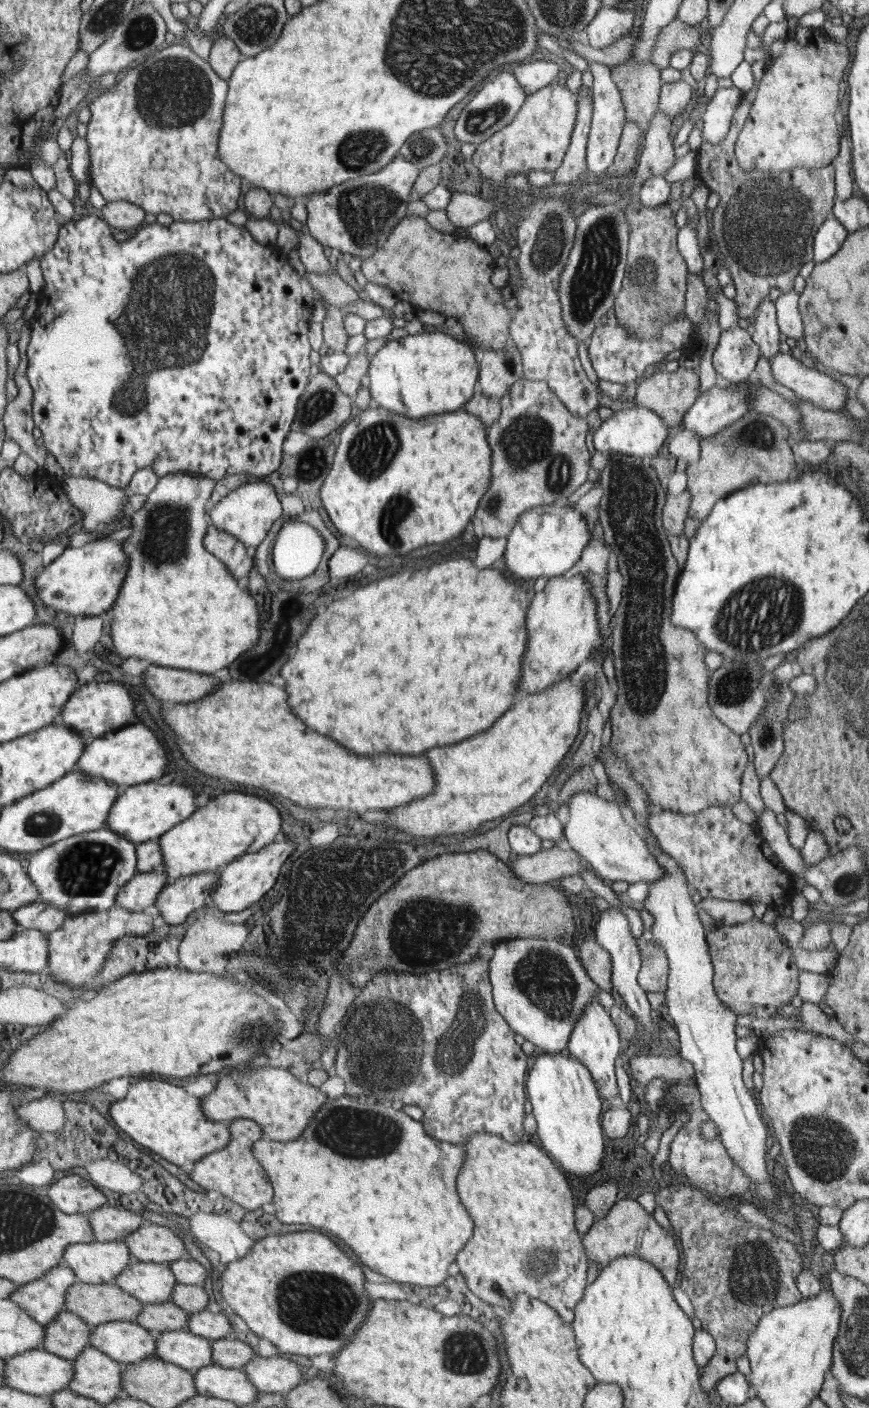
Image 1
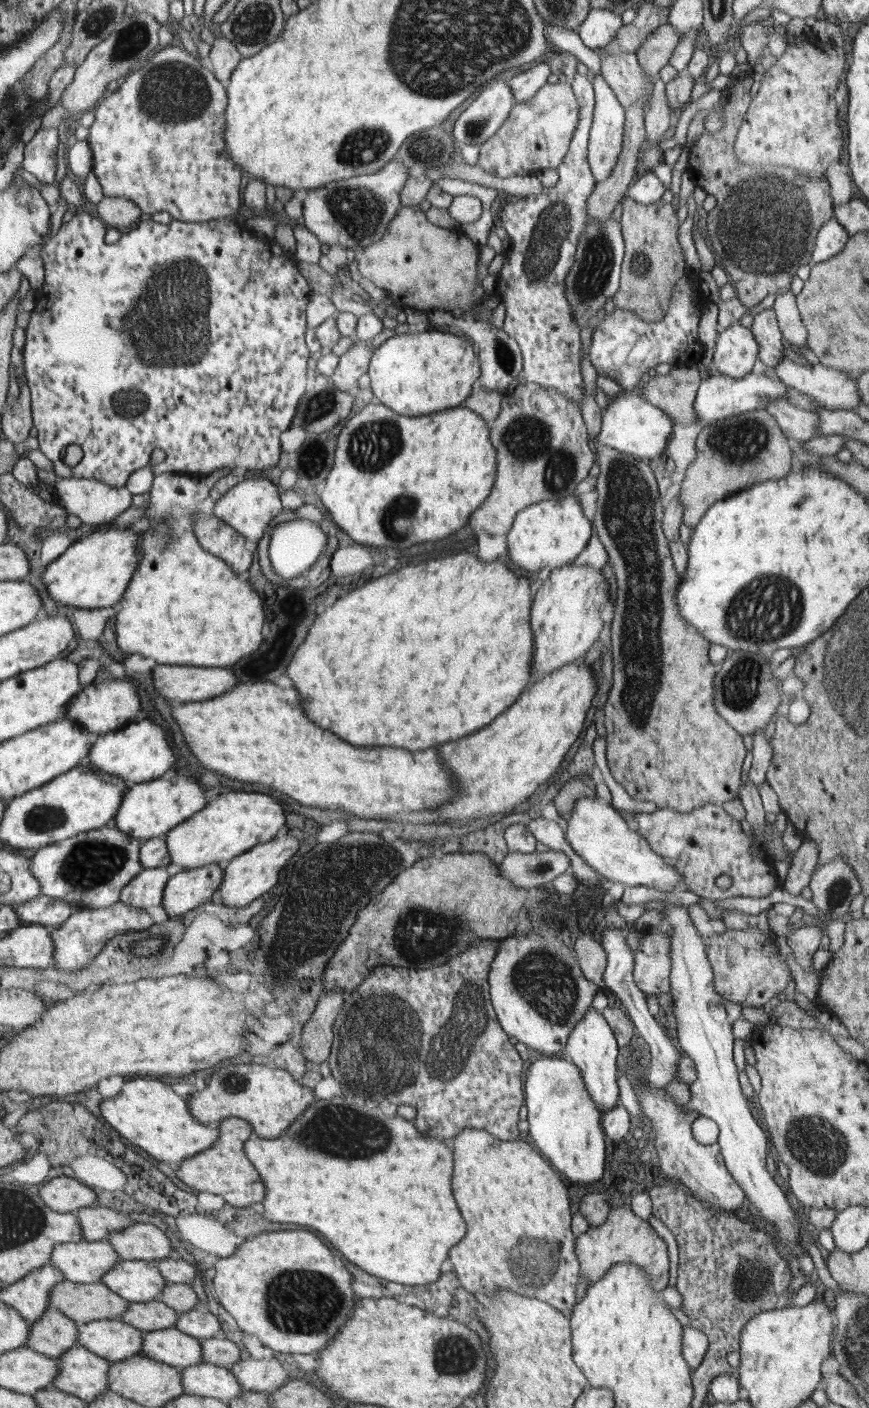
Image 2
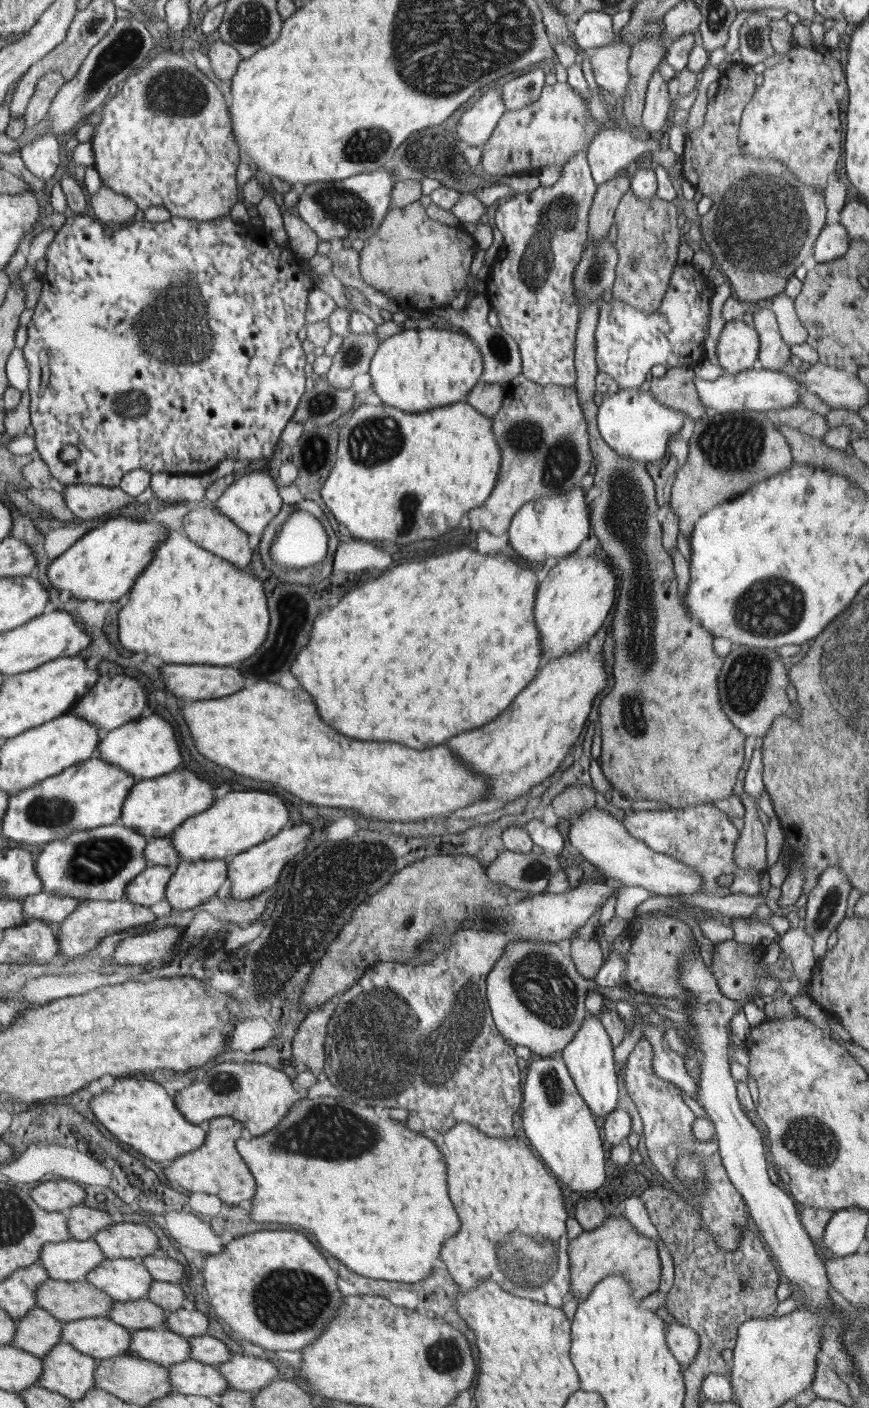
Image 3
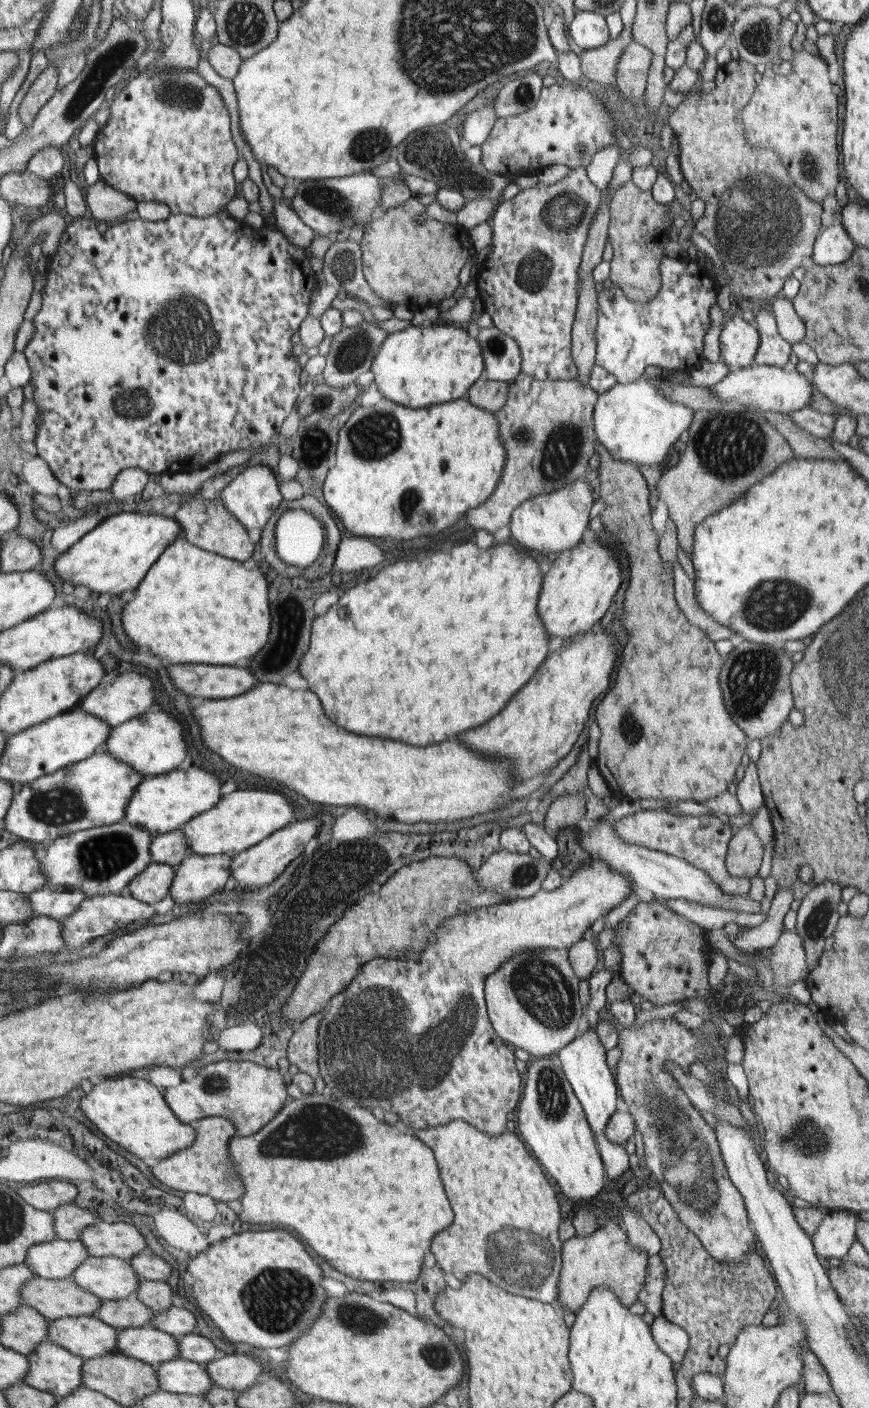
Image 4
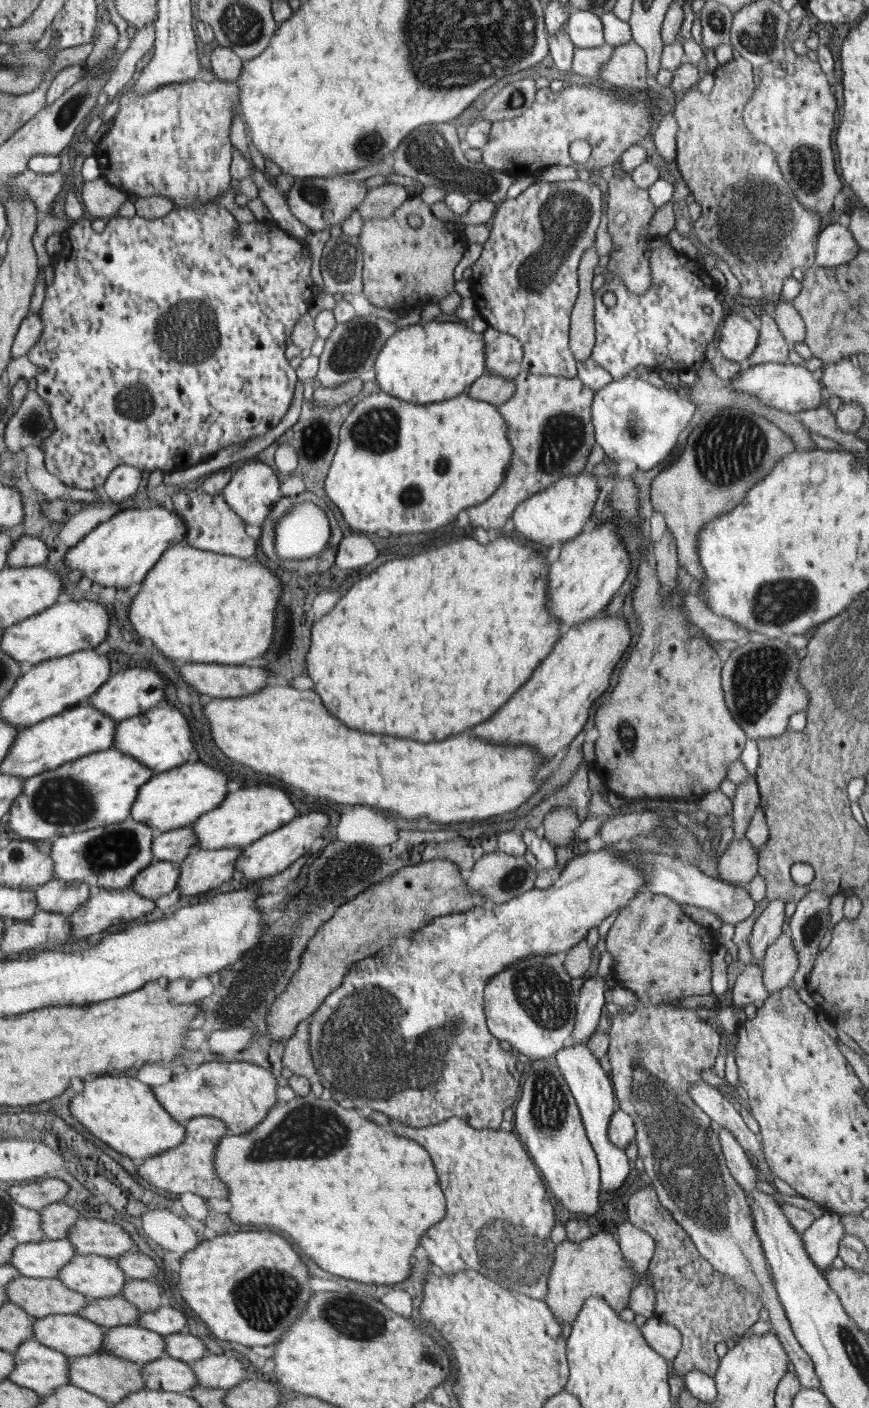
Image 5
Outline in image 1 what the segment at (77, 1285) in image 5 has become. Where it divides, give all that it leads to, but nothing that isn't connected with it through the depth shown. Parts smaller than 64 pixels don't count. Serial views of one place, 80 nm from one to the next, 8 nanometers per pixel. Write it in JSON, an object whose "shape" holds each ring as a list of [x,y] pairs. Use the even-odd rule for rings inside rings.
{"shape":[[[138,1260],[132,1262],[113,1282],[144,1305],[172,1302],[177,1283],[170,1264]]]}

